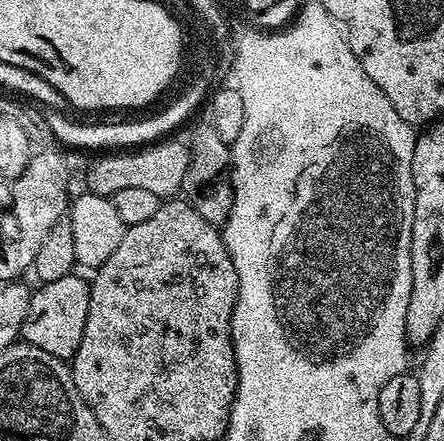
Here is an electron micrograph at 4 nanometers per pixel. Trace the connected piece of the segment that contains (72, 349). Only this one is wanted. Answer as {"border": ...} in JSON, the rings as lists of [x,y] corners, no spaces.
{"border":[[[74,272],[63,276],[60,280],[51,280],[38,285],[30,293],[27,320],[23,320],[21,338],[35,348],[43,348],[43,352],[51,352],[51,356],[62,360],[71,360],[79,348],[79,340],[83,340],[83,328],[87,328],[87,308],[89,307],[90,283],[85,282]]]}

